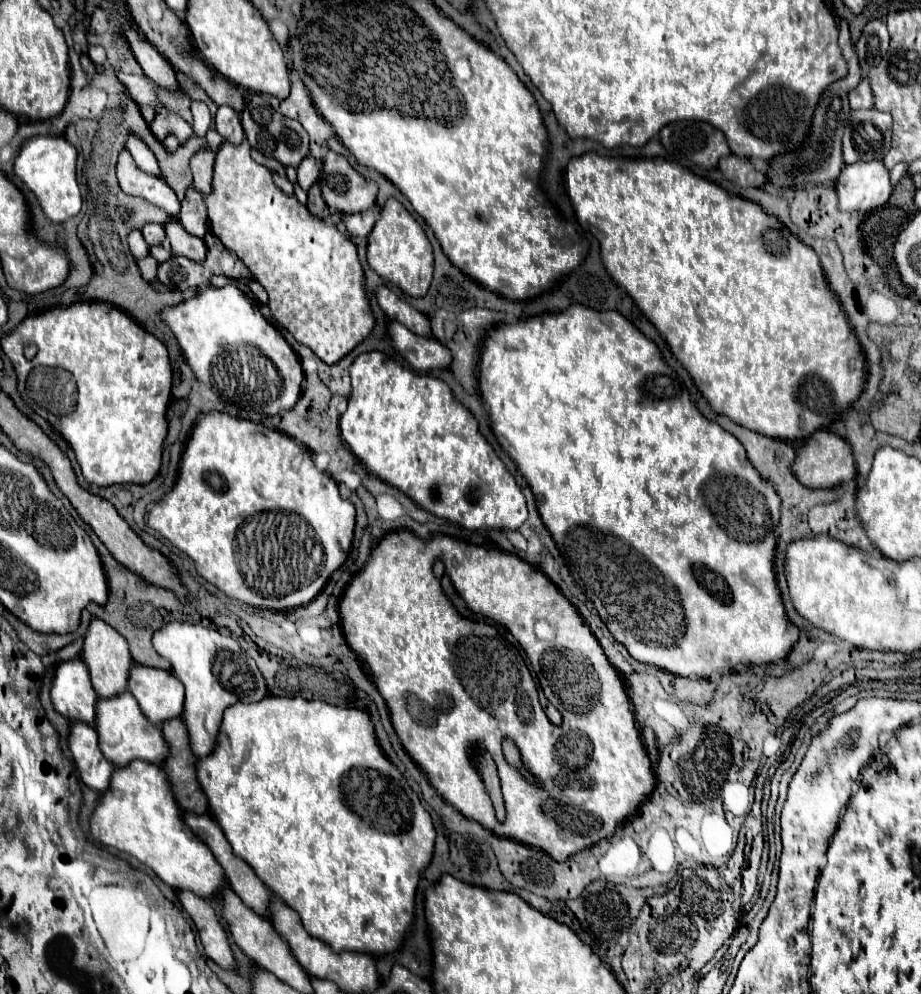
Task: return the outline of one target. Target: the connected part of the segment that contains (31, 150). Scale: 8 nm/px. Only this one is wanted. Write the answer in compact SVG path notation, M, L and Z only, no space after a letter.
M35 136L25 140L19 156L15 158L15 176L35 194L45 218L53 224L61 224L81 210L81 192L75 178L77 150L63 136Z

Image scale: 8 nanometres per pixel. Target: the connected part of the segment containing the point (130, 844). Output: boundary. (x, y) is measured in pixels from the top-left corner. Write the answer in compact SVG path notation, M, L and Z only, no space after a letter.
M133 760L127 766L115 768L109 788L95 804L91 836L105 846L131 854L175 890L189 890L201 898L211 898L225 886L223 868L207 844L183 824L177 802L169 798L169 782L165 782L161 766Z

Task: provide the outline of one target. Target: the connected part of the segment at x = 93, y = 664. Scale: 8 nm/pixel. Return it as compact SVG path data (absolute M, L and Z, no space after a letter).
M93 618L89 624L89 630L87 630L85 642L83 642L81 660L87 664L93 690L101 698L111 698L111 696L119 694L121 690L125 690L127 674L129 674L129 666L133 666L133 658L129 654L125 638L121 638L121 634L117 630L113 630L109 624L105 624L99 618Z

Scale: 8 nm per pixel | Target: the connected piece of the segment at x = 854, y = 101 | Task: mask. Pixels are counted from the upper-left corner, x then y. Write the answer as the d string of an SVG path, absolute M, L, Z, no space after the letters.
M867 78L861 80L855 90L849 92L849 104L851 104L851 110L865 110L873 106L873 94L871 94Z

